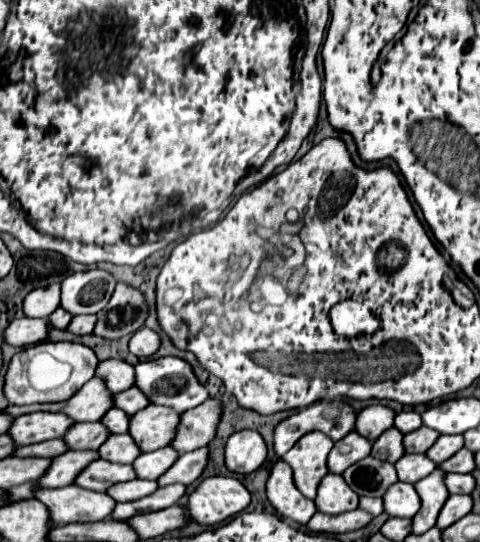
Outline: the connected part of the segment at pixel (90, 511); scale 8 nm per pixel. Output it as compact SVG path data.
M79 486L65 488L41 488L35 492L49 512L53 526L63 526L71 522L97 522L111 516L115 500L103 492L91 492Z

